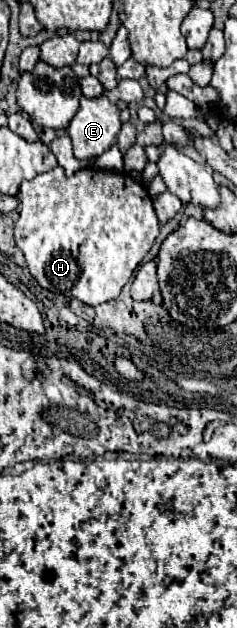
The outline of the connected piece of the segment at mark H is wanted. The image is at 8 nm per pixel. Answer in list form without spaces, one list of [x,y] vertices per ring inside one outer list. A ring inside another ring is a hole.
[[[54,167],[24,181],[18,197],[20,217],[16,221],[16,245],[22,249],[32,277],[44,289],[74,297],[84,305],[102,305],[116,299],[160,233],[160,223],[146,187],[124,171],[86,167],[66,177],[64,169]]]

